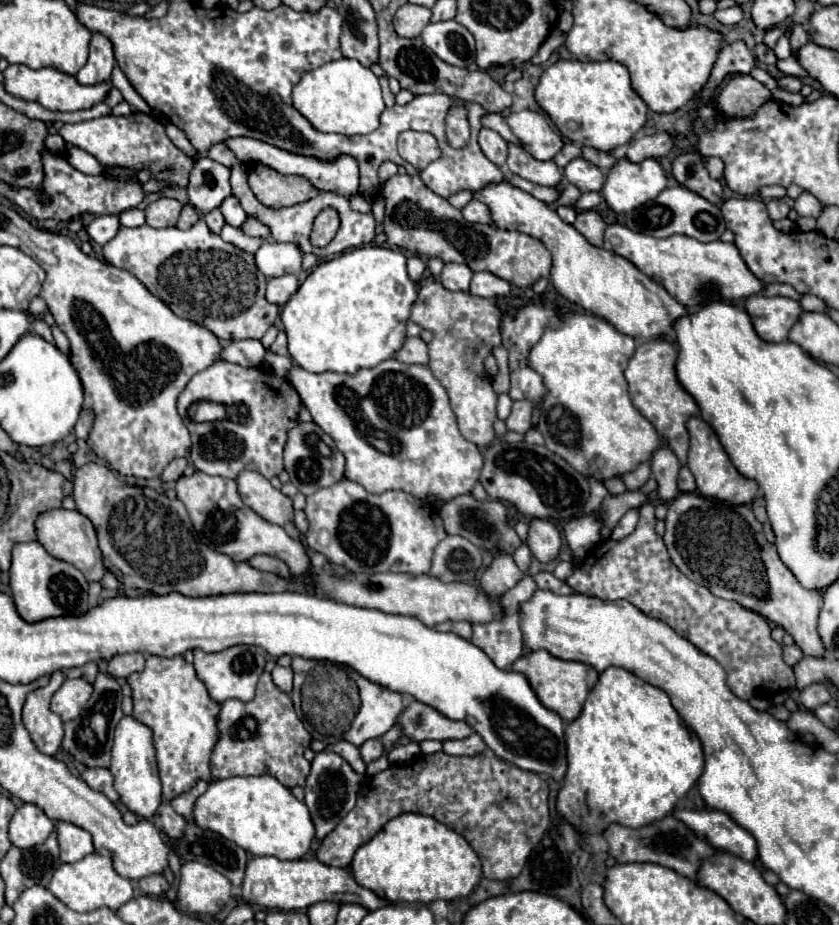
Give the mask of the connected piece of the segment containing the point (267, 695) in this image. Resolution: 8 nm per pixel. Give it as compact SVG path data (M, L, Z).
M270 674L260 676L256 696L250 702L226 700L218 714L218 742L212 752L210 772L214 778L230 776L258 776L270 774L286 788L304 786L310 772L310 762L304 758L304 750L310 744L310 736L294 712L292 698L280 692Z

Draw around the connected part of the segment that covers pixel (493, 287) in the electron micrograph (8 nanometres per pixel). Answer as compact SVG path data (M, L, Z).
M476 272L472 278L472 284L470 284L470 294L482 296L482 298L508 296L510 284L506 280L500 280L498 276L494 276L490 272Z

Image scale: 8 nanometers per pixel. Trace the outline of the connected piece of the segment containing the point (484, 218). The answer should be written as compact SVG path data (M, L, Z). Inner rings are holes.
M470 200L470 202L462 208L462 216L464 216L464 220L468 220L468 222L488 224L488 222L492 222L488 214L490 214L488 208L486 208L482 202L478 202L478 200Z

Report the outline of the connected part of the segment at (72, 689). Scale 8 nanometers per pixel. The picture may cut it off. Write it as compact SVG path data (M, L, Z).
M68 680L60 686L60 690L52 696L50 710L56 712L64 722L80 716L84 704L92 696L92 684L86 680Z

